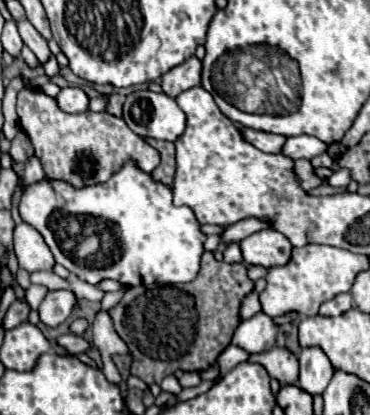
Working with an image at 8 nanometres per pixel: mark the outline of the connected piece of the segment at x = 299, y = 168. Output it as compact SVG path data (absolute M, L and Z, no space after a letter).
M298 159L298 161L294 163L294 173L296 173L296 179L298 179L298 183L300 183L300 187L302 187L304 191L310 191L310 189L318 187L320 183L326 183L324 179L320 179L320 177L316 177L316 175L312 173L312 165L310 165L310 161L306 161L306 159Z

